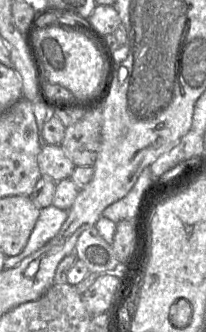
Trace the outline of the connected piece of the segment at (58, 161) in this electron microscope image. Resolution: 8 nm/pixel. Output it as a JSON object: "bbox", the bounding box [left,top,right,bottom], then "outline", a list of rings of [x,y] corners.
{"bbox":[37,144,75,182],"outline":[[[43,144],[37,162],[42,176],[49,176],[55,182],[70,178],[75,168],[61,145]]]}

